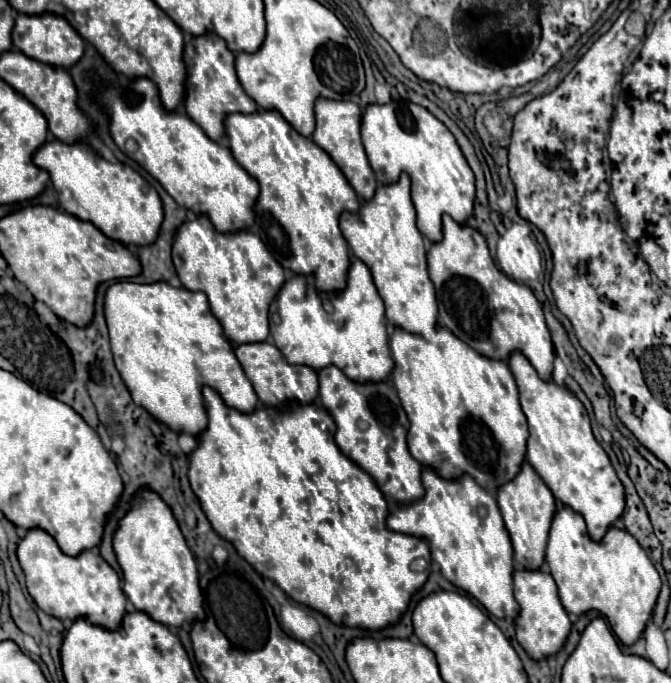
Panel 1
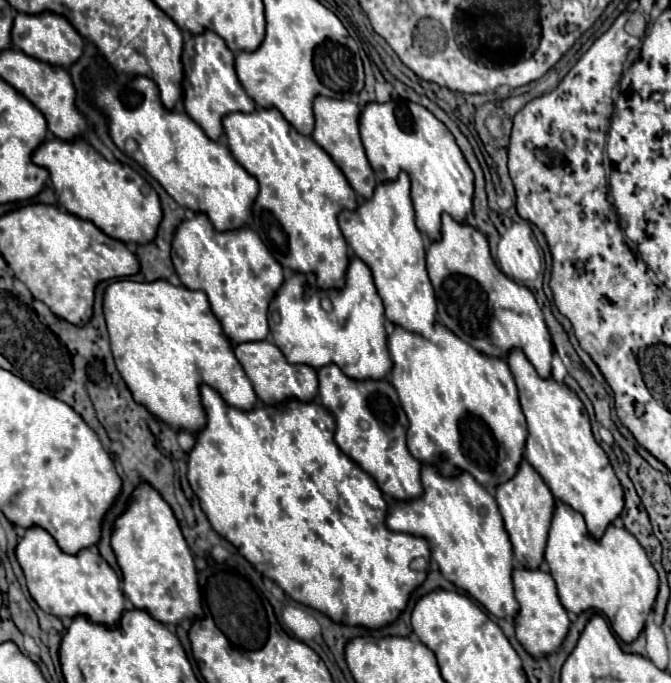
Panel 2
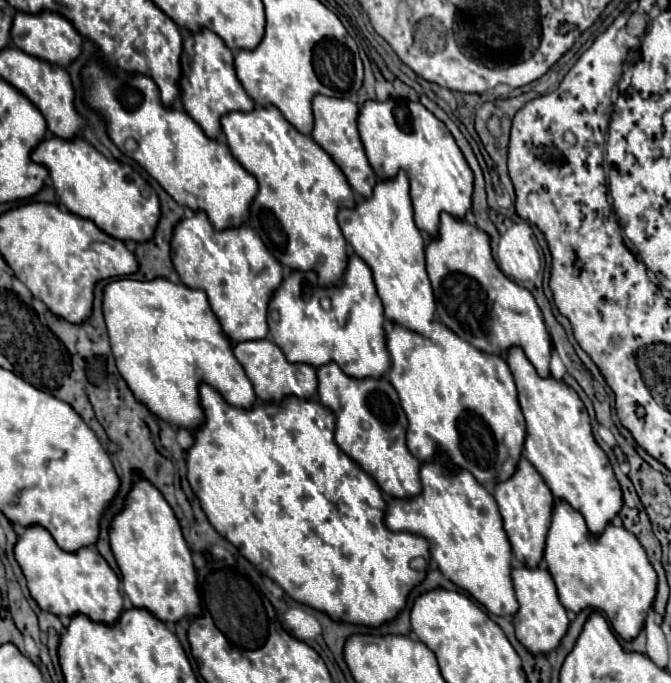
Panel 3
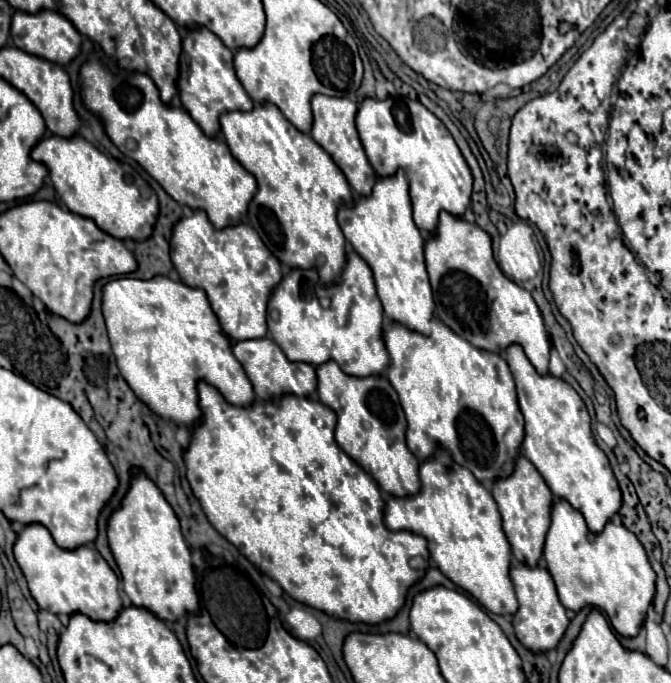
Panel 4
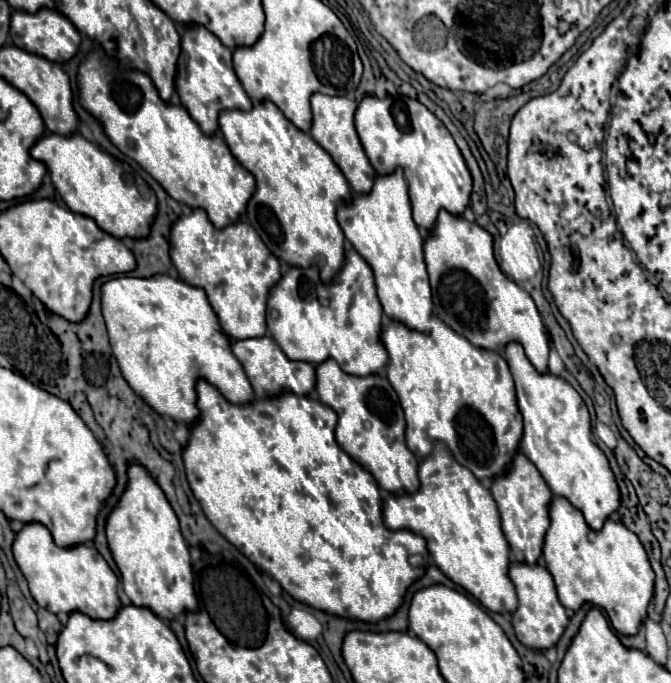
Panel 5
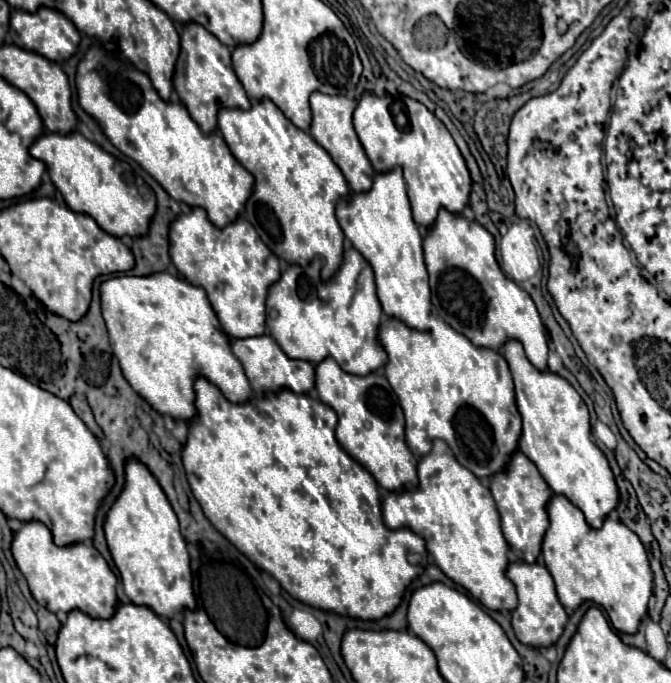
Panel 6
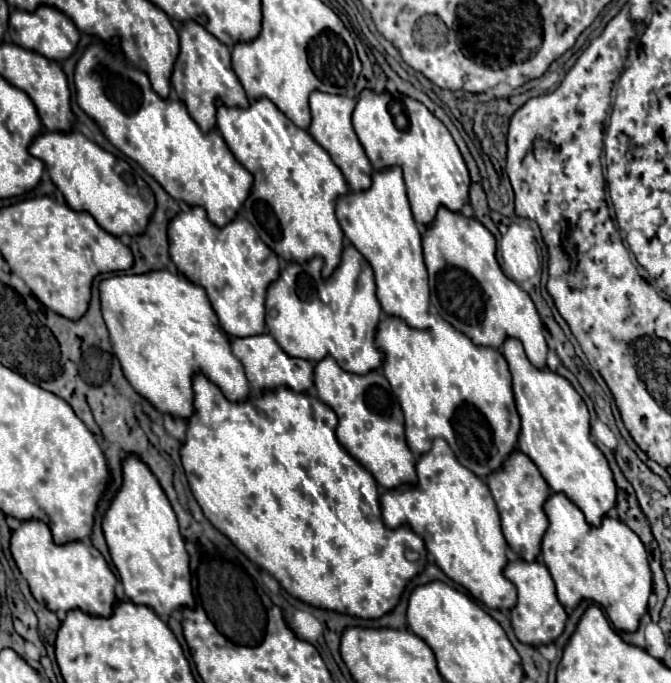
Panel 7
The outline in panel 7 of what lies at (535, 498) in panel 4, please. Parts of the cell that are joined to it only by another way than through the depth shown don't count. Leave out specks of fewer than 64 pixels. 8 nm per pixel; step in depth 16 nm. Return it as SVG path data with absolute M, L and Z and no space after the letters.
M514 450L510 454L510 458L504 462L502 470L488 476L488 486L496 500L496 506L498 506L500 518L502 518L502 532L504 532L508 546L520 560L534 562L536 556L540 554L542 536L548 528L544 504L550 498L550 488L546 484L546 480L538 472L536 464L524 452Z

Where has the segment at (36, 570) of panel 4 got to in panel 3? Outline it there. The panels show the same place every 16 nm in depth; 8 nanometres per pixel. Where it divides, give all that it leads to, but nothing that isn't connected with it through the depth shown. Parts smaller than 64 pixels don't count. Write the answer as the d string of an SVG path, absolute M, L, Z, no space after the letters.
M30 526L18 538L14 548L16 560L26 576L30 596L36 604L56 616L88 616L92 622L114 624L124 610L124 598L120 596L120 580L108 562L100 556L96 546L80 548L76 554L58 548L54 538L42 526Z

